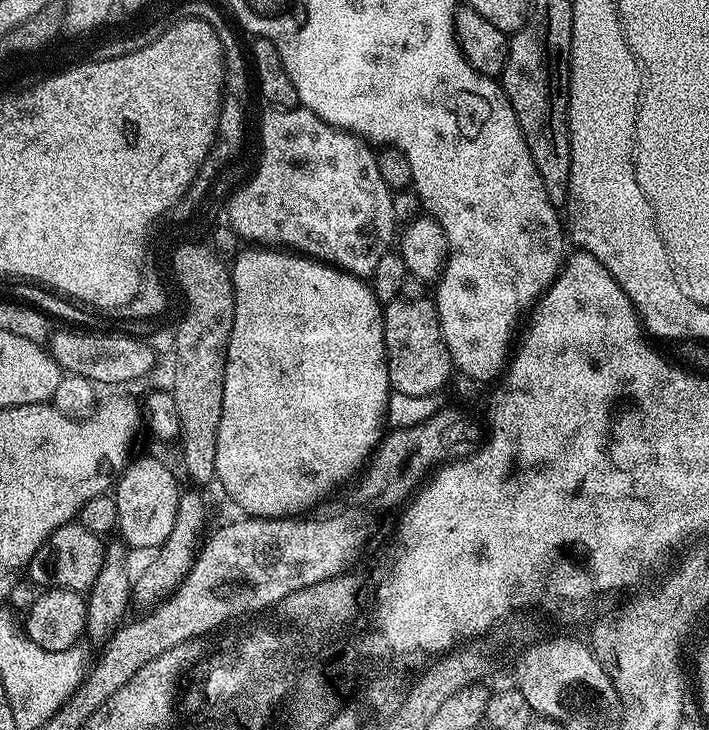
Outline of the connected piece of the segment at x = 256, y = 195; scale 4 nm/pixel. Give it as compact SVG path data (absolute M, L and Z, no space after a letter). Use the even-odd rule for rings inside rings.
M297 106L295 108L273 107L272 112L268 112L260 120L260 165L255 165L256 180L236 196L232 203L232 220L244 236L256 236L260 240L284 240L284 244L297 244L304 248L306 254L314 260L322 260L326 264L334 264L338 268L352 273L353 276L361 278L371 277L374 266L393 247L398 236L398 224L396 228L396 204L392 201L393 189L388 187L386 178L382 178L381 171L378 170L376 152L373 145L361 136L356 136L353 132L345 132L342 128L335 128L332 124L327 124L318 114L314 114L309 108Z

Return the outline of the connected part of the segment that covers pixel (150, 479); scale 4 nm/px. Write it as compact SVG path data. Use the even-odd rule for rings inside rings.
M144 454L141 460L134 460L119 473L114 484L118 506L116 522L119 531L124 531L122 539L129 549L155 550L166 542L166 538L170 538L170 530L174 530L174 514L178 514L178 498L182 488L176 485L177 473L166 470L166 466L150 454Z

